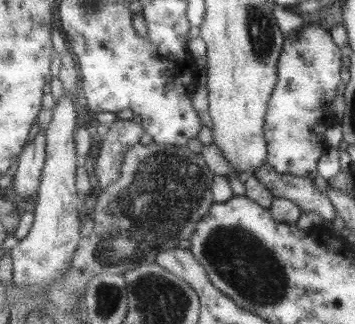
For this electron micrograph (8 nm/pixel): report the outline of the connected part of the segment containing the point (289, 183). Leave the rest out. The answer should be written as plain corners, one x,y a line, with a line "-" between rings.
267,163
258,167
251,176
256,177
264,187
267,187
274,198
290,200
301,210
314,211
322,220
332,222
334,206
324,191
319,191
312,180
277,173

